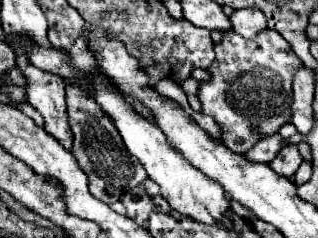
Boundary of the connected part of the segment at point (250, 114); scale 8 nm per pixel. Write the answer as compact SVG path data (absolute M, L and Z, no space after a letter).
M264 30L256 38L246 40L236 32L226 32L214 48L216 60L208 68L212 80L200 84L202 114L212 116L220 128L224 144L232 152L248 152L258 140L254 128L272 136L278 128L290 122L292 110L292 72L302 68L302 60L294 56L290 44L274 30Z

